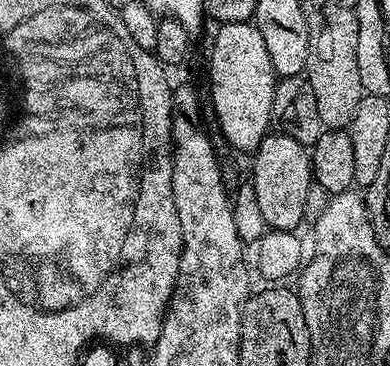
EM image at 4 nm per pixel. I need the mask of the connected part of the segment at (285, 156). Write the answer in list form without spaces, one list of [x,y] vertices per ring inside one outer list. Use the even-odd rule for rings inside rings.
[[[276,131],[260,142],[251,161],[250,182],[267,228],[295,230],[297,228],[295,225],[304,221],[303,207],[306,206],[307,188],[314,181],[309,150],[296,142],[294,138]]]

